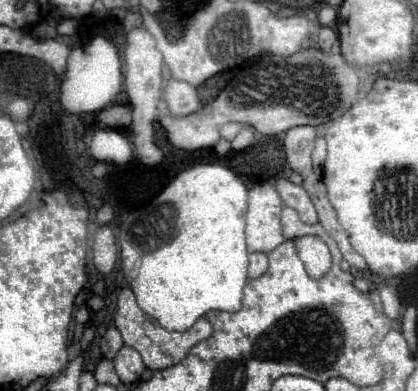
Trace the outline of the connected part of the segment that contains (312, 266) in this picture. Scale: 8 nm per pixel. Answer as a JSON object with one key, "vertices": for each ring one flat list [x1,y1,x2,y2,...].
{"vertices":[[300,236,296,238,296,250,300,260,304,262,304,268,312,280,318,280,328,272,332,266,332,256,326,246,326,242,320,236]]}

